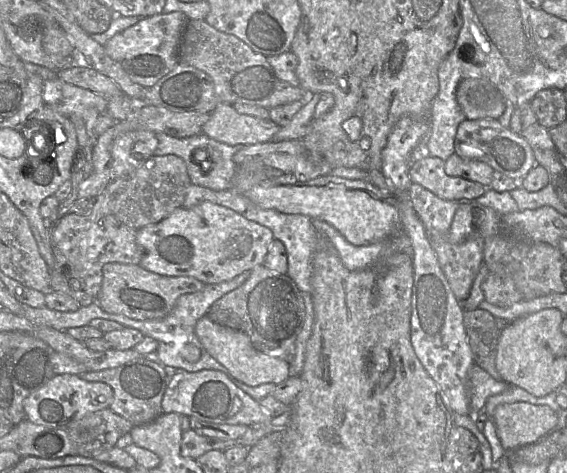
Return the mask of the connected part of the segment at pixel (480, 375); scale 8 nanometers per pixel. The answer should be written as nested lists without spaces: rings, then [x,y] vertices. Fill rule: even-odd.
[[[473,364],[468,372],[471,414],[484,411],[486,400],[493,395],[505,391],[509,384],[497,381],[477,364]]]

